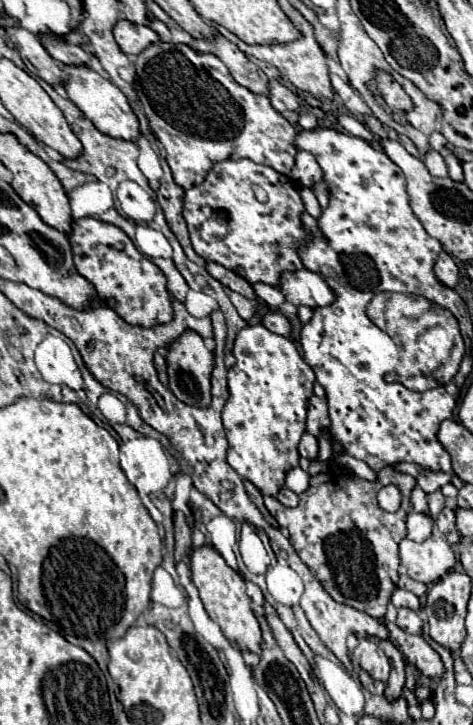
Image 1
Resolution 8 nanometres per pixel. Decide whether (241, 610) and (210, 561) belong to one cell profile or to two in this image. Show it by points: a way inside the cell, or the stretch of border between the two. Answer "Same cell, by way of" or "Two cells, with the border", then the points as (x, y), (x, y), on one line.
Same cell, by way of (244, 600)

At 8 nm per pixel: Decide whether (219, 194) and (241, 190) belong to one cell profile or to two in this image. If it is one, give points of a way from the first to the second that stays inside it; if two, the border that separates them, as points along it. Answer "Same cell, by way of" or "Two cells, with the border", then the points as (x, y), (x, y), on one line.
Same cell, by way of (231, 186)

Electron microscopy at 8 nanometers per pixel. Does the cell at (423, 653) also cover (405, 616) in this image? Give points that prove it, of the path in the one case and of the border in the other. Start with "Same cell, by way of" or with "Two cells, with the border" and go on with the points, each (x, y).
Two cells, with the border (396, 623), (396, 625), (399, 626), (399, 628), (402, 628), (405, 632), (408, 632), (409, 634), (424, 635)

